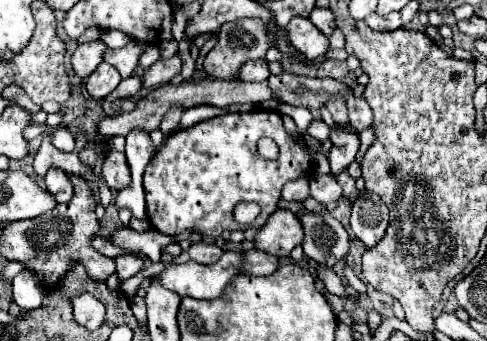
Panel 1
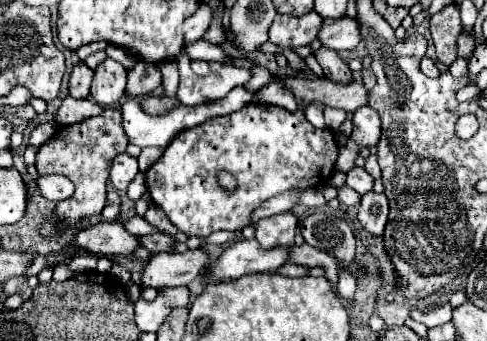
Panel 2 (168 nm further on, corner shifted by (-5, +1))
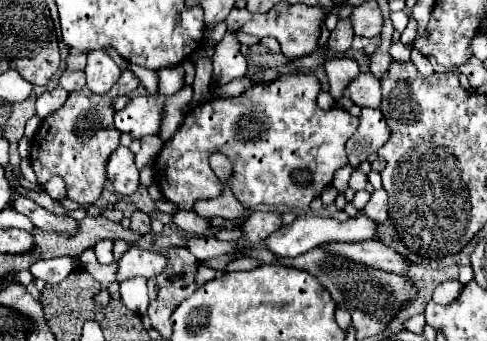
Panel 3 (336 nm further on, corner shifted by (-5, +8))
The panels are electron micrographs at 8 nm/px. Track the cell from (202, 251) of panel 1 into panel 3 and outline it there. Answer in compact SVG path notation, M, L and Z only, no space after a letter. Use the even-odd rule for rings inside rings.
M131 246L123 258L119 260L117 280L127 280L135 276L157 276L161 274L169 264L169 258L159 250L143 250L137 246Z

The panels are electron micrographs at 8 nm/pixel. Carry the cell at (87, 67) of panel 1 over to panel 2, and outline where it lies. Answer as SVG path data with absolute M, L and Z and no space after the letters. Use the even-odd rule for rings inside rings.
M77 63L69 77L69 87L67 87L69 95L75 99L85 99L89 95L91 81L93 81L93 71L87 65Z

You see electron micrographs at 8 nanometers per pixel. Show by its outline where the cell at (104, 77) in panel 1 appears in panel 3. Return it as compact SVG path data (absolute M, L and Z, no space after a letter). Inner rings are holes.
M93 50L87 54L85 74L87 74L87 86L93 92L101 94L109 92L115 86L115 82L121 76L121 68L107 56L107 52Z

